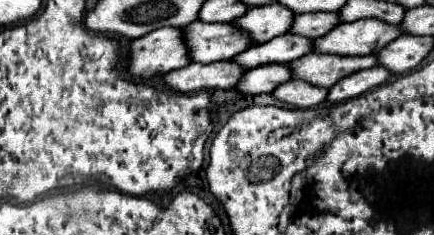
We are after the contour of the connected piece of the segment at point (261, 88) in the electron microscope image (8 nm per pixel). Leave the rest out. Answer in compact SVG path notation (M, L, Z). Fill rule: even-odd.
M272 65L272 67L256 67L252 71L244 71L240 81L234 89L238 89L244 95L260 95L260 93L272 93L276 85L290 81L292 75L288 75L288 65Z

